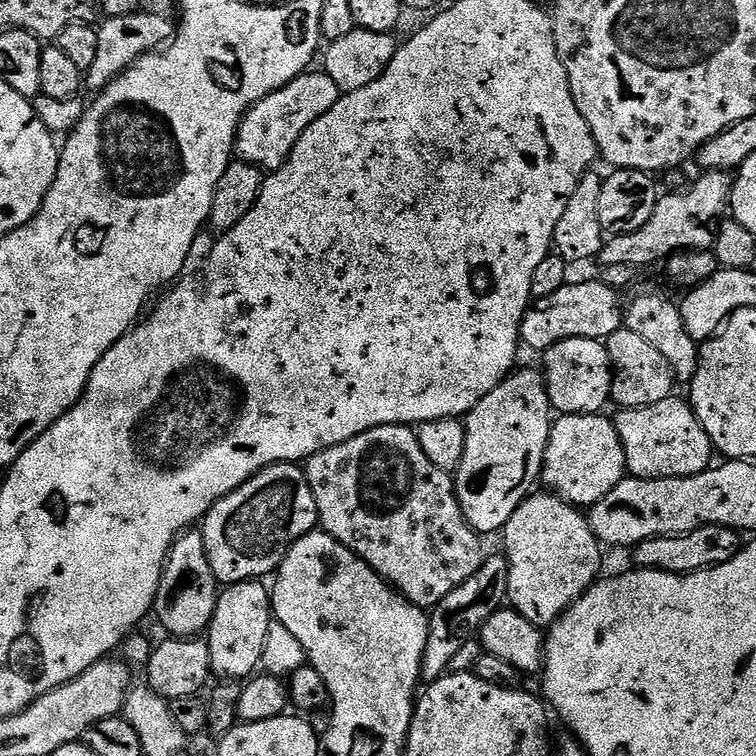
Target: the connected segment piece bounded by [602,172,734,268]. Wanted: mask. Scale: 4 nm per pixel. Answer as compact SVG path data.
M704 172L701 177L701 180L694 181L685 192L661 195L660 201L654 206L654 214L650 214L650 222L646 222L642 230L634 230L634 234L611 237L604 245L602 260L616 268L644 268L647 264L656 264L659 260L667 261L682 252L706 252L715 249L720 225L730 208L734 176L731 172Z

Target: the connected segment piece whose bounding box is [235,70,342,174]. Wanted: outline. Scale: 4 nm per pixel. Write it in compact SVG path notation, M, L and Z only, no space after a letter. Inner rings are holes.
M324 71L303 72L248 109L236 135L235 155L265 173L276 172L288 160L290 150L294 150L298 138L306 134L306 126L318 122L318 118L322 118L322 114L326 114L326 110L330 110L341 95L340 88L334 86L334 78L330 78Z

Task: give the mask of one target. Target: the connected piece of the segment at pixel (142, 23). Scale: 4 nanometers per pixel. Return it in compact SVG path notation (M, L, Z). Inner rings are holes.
M141 10L134 14L126 14L122 18L107 17L97 27L98 55L94 58L94 66L86 73L86 84L93 93L100 93L112 80L131 68L136 61L141 60L150 52L163 49L176 35L177 25L164 12L147 12Z

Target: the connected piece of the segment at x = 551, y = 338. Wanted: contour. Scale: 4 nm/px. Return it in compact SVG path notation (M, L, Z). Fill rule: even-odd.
M584 280L581 284L569 282L563 284L554 294L536 300L524 313L520 323L520 338L525 349L533 348L536 354L543 354L550 346L562 342L566 338L590 338L591 340L607 341L608 337L622 327L622 300L608 284L600 280Z

